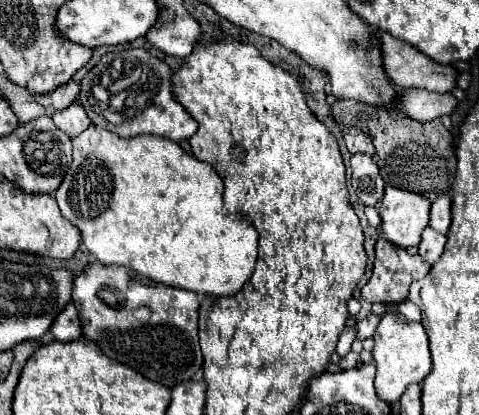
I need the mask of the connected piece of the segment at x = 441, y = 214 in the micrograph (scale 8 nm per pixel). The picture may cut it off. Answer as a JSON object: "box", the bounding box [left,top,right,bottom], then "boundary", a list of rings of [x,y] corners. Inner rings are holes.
{"box":[430,196,452,234],"boundary":[[[440,196],[432,202],[432,210],[430,210],[430,226],[440,232],[446,234],[450,224],[452,224],[452,214],[450,214],[450,196]]]}

